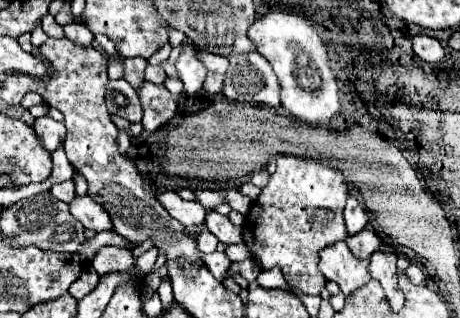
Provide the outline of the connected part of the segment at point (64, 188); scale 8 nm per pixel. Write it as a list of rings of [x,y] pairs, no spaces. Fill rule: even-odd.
[[[68,179],[64,183],[58,183],[58,185],[52,185],[52,191],[56,193],[56,197],[64,203],[70,203],[74,197],[76,197],[76,191],[74,191],[74,181]]]

